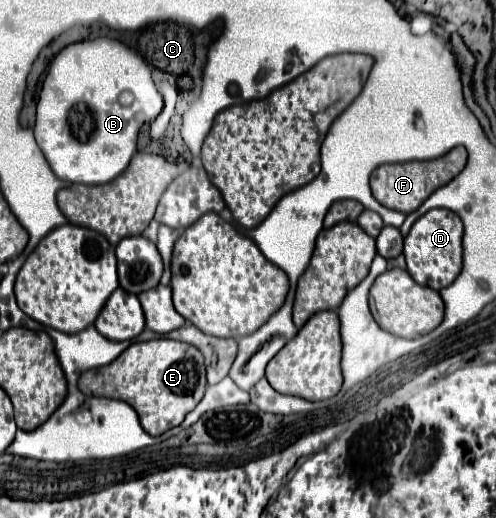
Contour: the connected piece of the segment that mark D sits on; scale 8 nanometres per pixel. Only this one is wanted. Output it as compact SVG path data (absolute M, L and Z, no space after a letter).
M431 209L423 217L415 221L409 235L405 237L405 249L403 255L407 259L407 271L411 277L425 287L431 287L435 291L441 291L443 287L451 285L455 277L461 273L461 249L463 239L463 223L457 213L449 209Z

